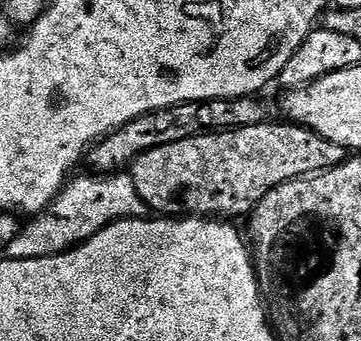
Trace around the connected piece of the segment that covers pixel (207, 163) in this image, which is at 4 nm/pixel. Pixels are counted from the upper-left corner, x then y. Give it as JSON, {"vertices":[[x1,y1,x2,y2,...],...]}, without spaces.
{"vertices":[[290,121,275,122,237,127,234,131,209,131,205,135,185,137,185,141,173,141,173,145,161,145,141,153,129,168,133,185,137,185,137,193,141,193,141,201,163,217,247,217,265,193,277,189,277,185,305,175,317,175,343,162,345,148,341,145]]}

